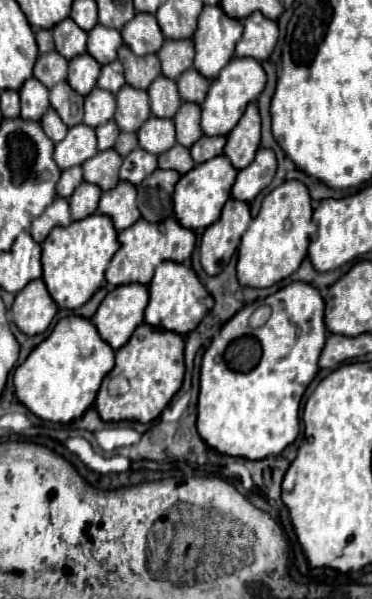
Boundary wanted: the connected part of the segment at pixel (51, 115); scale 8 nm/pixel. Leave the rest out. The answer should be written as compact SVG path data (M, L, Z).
M49 108L49 110L43 114L43 118L41 118L41 126L43 126L45 134L47 134L53 142L61 142L61 140L65 138L67 130L69 130L69 128L61 122L59 114L57 114L53 108Z

